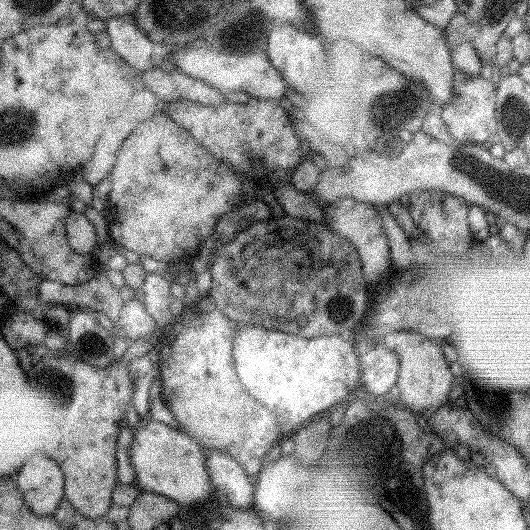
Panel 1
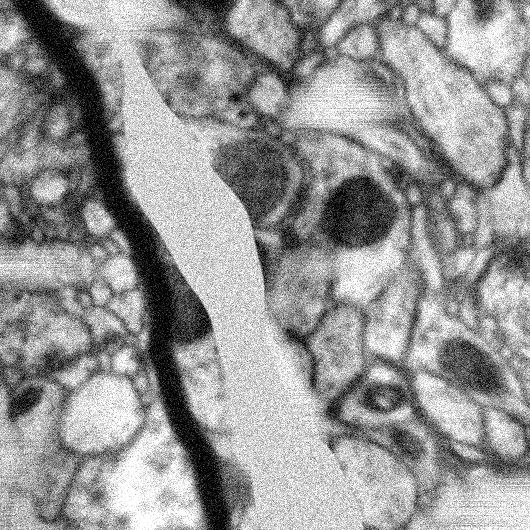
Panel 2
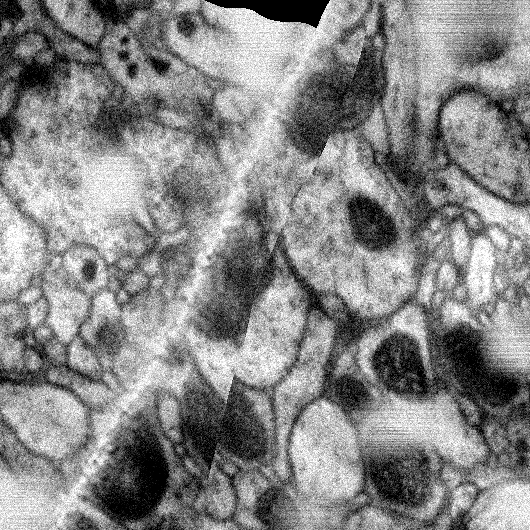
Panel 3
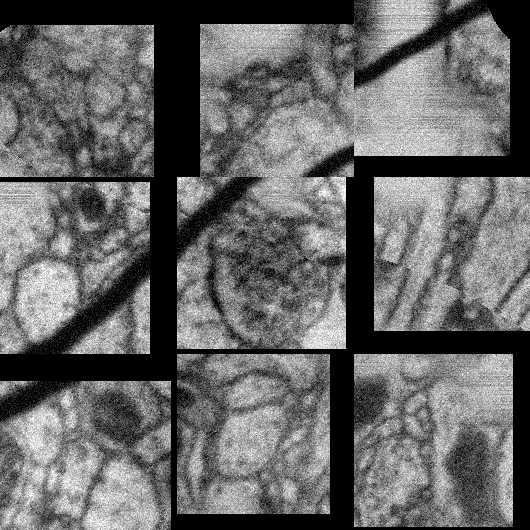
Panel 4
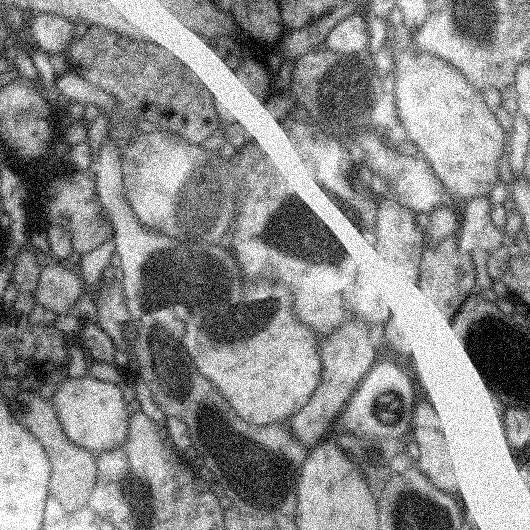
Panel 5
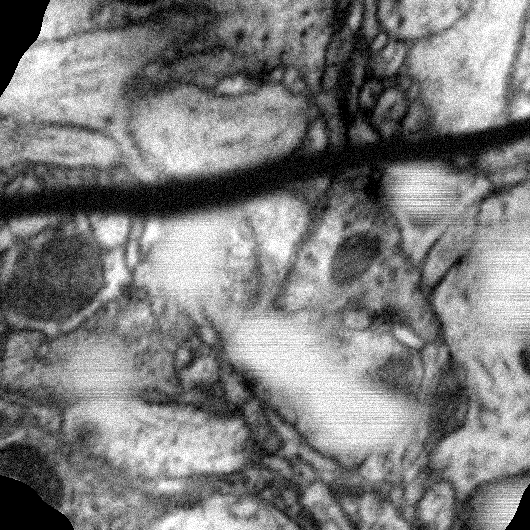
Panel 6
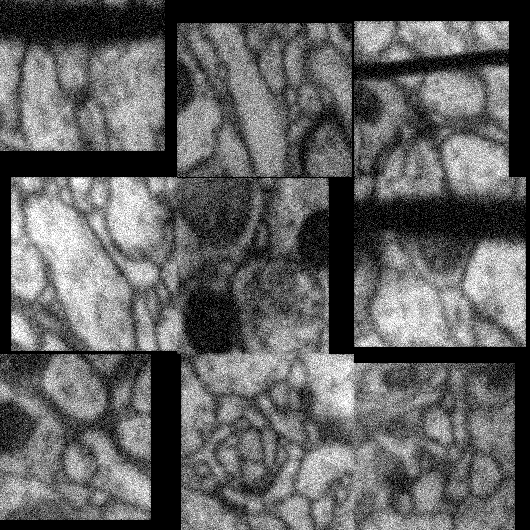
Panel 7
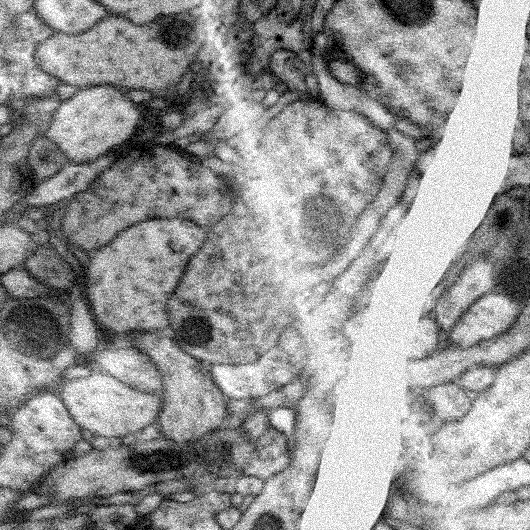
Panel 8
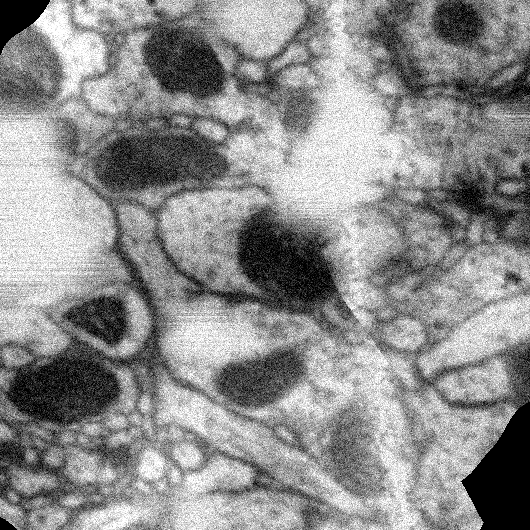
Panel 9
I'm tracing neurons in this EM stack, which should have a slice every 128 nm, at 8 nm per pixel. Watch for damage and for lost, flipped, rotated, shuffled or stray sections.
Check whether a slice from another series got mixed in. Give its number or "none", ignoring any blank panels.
6

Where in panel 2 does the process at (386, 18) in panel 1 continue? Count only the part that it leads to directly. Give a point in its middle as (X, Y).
(453, 112)

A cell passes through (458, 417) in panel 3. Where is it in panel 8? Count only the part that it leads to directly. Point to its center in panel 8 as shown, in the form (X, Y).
(105, 407)

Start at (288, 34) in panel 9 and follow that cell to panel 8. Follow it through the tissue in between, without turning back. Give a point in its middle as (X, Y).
(92, 122)

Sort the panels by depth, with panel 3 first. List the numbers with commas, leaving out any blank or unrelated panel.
3, 9, 5, 2, 7, 4, 8, 1

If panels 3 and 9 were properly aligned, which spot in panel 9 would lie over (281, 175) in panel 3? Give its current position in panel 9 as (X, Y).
(346, 361)

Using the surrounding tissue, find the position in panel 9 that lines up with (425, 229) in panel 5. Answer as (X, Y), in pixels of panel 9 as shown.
(204, 450)

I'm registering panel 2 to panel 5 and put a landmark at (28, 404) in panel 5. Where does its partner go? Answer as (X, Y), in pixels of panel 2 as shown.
(25, 394)

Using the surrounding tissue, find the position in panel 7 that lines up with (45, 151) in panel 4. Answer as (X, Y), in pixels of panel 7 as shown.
(217, 528)

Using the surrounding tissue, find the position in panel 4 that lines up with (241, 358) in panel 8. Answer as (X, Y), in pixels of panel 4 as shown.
(319, 315)

